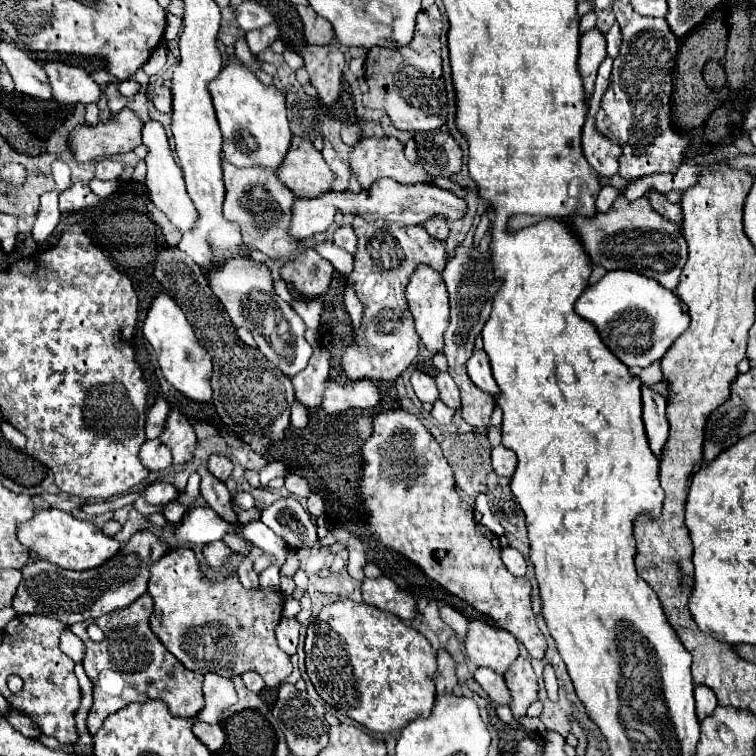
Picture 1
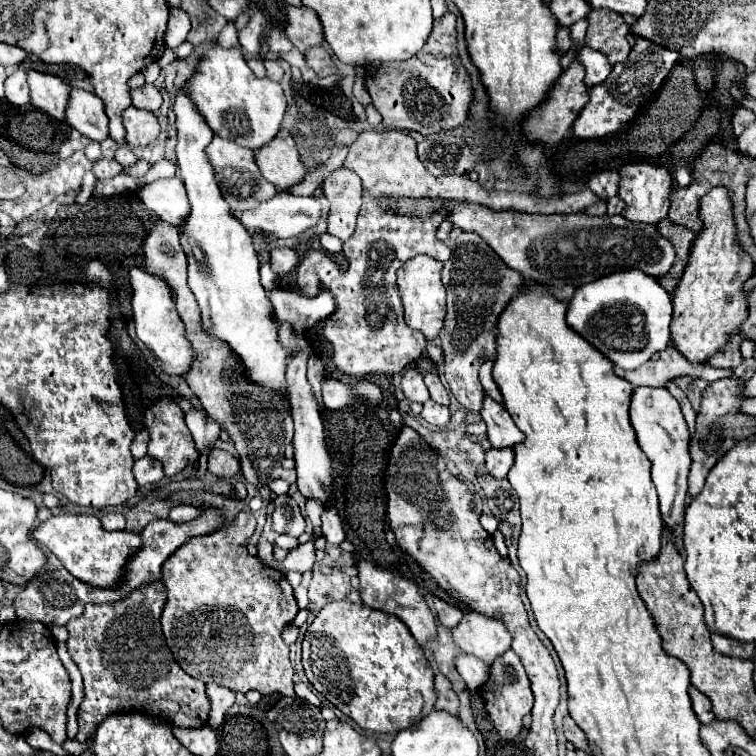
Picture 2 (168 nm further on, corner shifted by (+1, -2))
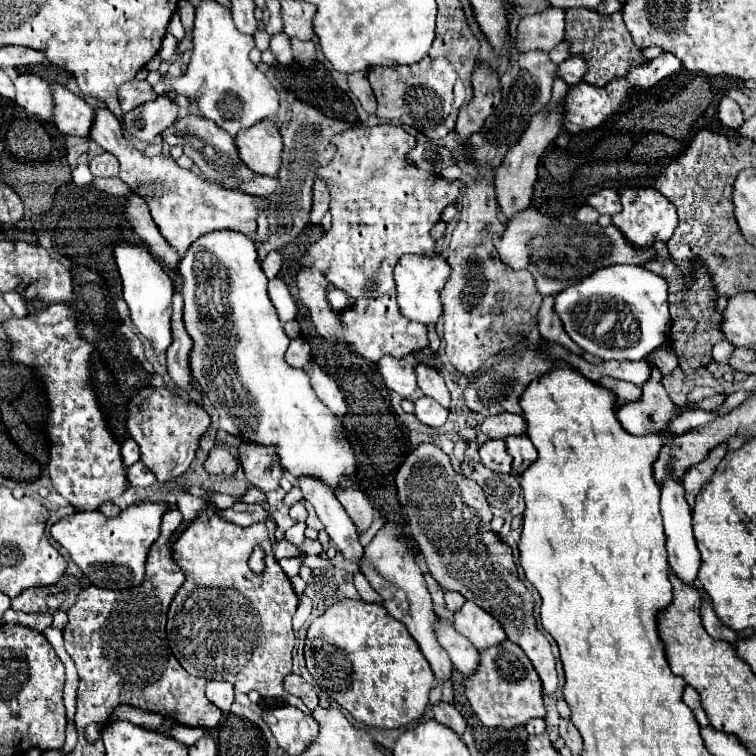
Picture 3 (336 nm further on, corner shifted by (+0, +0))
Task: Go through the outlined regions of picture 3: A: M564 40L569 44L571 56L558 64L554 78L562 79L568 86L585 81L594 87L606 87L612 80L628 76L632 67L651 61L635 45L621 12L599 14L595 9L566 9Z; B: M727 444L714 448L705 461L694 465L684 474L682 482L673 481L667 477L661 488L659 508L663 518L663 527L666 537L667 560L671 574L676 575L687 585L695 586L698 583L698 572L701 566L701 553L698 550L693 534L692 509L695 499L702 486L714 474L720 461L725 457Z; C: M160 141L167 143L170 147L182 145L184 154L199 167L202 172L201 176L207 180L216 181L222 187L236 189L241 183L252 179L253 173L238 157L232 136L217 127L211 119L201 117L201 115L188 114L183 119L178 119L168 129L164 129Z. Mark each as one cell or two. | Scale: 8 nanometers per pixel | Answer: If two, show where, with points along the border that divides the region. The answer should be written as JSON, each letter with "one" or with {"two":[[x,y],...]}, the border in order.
{"A":{"two":[[571,56],[578,55],[585,63],[583,80]]},"B":{"two":[[681,482],[685,501],[691,509]]},"C":"one"}

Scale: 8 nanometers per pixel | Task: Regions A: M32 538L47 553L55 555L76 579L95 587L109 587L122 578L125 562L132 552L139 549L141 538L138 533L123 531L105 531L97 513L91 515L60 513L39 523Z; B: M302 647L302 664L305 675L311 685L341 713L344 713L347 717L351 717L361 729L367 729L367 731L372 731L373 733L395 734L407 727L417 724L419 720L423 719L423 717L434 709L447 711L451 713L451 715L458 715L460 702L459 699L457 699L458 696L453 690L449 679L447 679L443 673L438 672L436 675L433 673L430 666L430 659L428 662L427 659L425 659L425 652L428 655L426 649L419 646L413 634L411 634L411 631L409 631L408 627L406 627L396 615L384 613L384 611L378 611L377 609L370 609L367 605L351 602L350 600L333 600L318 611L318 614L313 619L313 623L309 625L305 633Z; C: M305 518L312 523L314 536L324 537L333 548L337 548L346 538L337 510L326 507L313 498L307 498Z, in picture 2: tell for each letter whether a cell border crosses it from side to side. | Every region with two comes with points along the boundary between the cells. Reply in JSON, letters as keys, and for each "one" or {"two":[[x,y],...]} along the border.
{"A":"one","B":{"two":[[434,674],[433,691],[434,708]]},"C":{"two":[[325,506],[320,515],[320,528],[323,536]]}}

